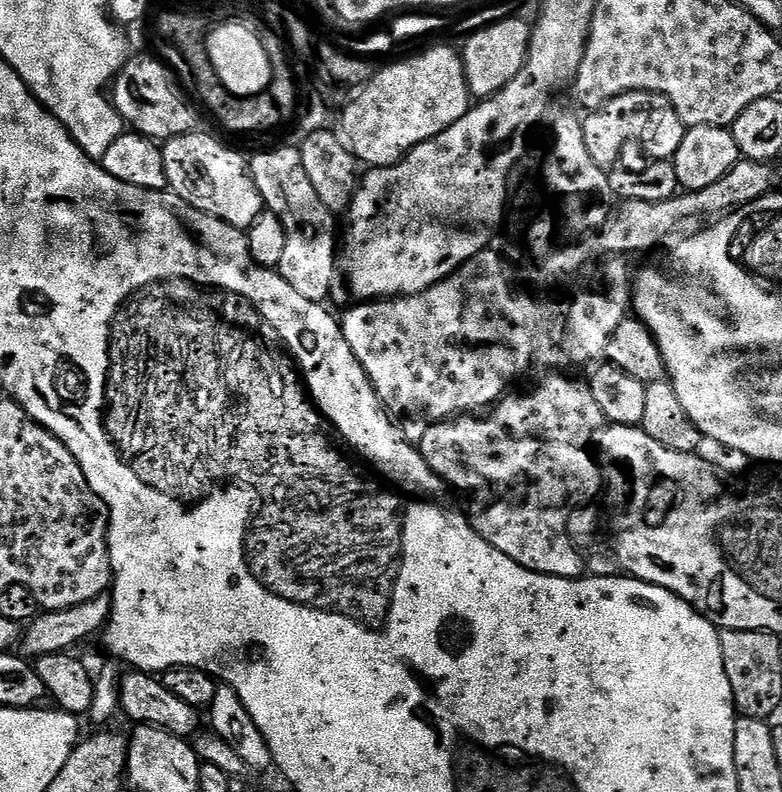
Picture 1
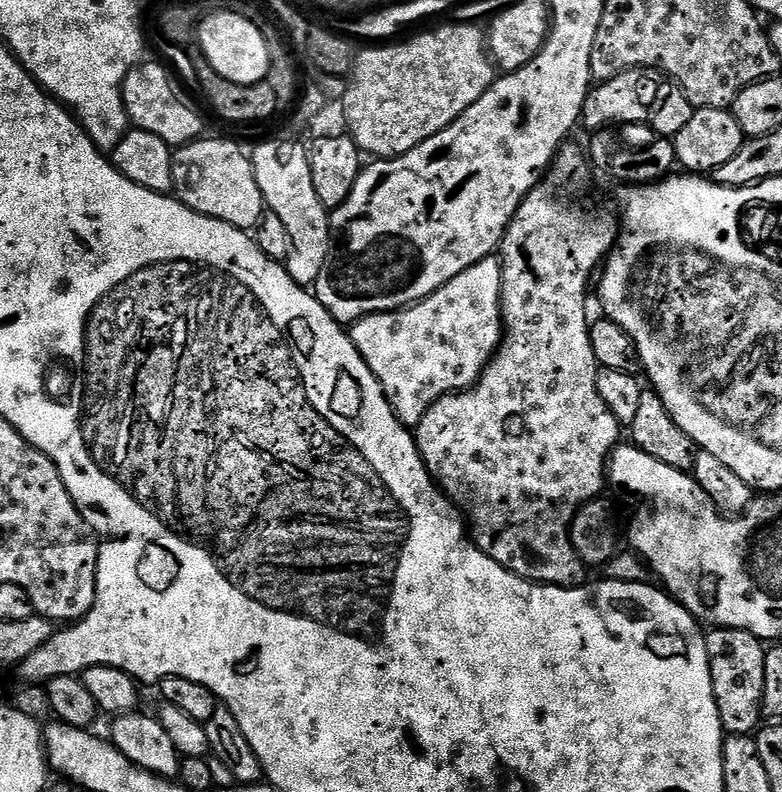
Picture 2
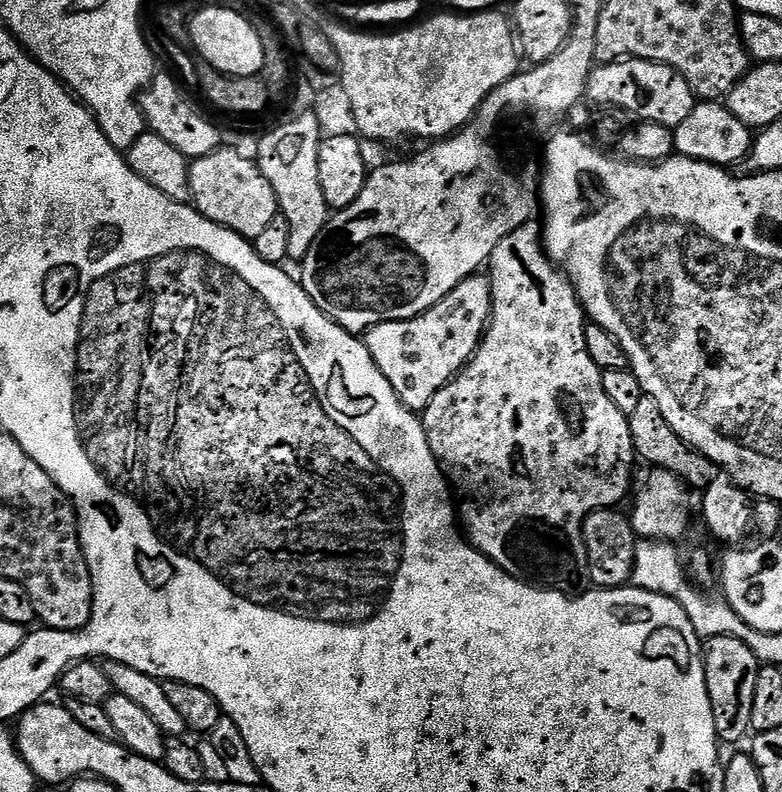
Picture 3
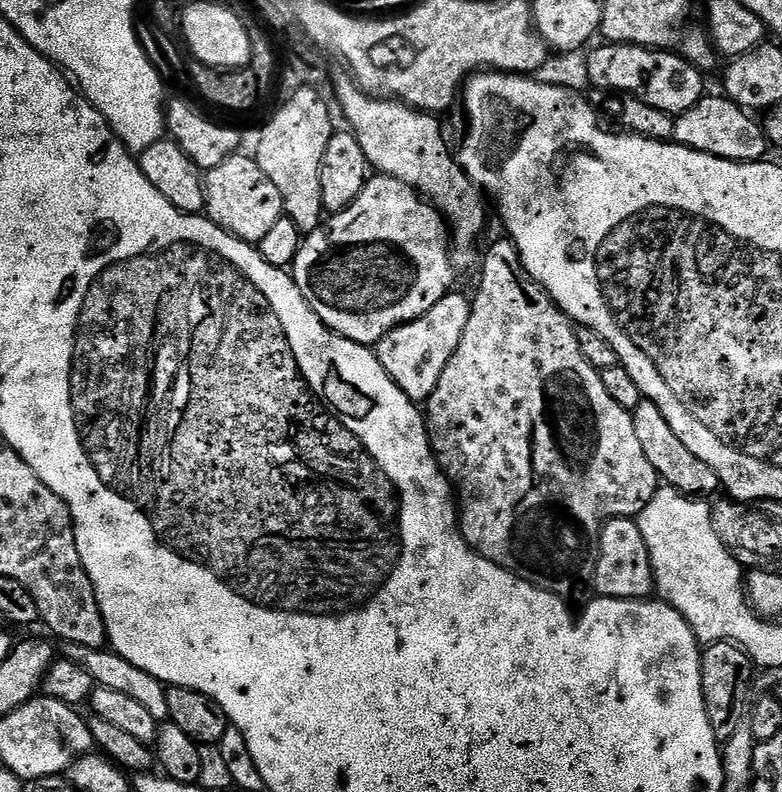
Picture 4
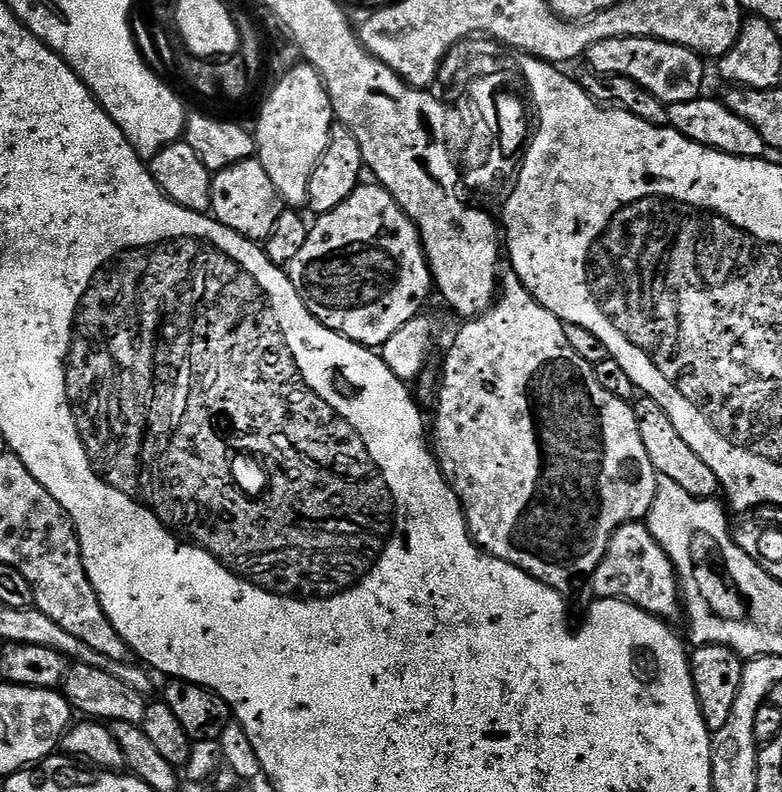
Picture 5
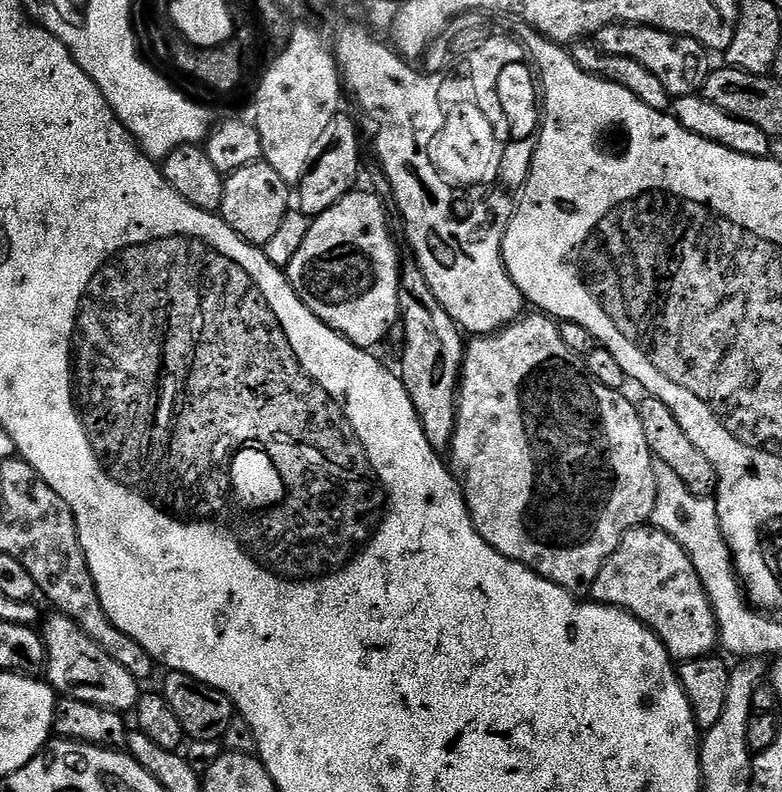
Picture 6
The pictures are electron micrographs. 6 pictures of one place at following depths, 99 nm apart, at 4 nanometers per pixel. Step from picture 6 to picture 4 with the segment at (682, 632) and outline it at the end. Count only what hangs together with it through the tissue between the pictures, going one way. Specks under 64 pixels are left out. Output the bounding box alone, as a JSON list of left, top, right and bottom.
[590,516,656,600]

